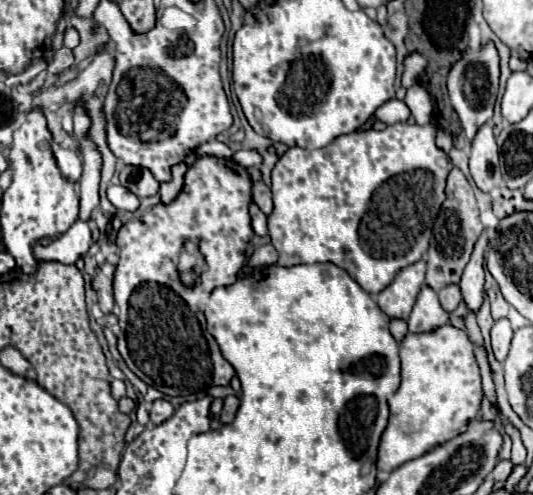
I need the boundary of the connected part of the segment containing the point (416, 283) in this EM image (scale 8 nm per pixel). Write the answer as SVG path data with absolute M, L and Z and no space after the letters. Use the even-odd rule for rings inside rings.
M419 260L417 264L403 268L395 276L395 280L383 292L379 292L377 304L389 318L399 318L399 320L409 318L417 294L425 282L425 266L427 266L425 260Z

